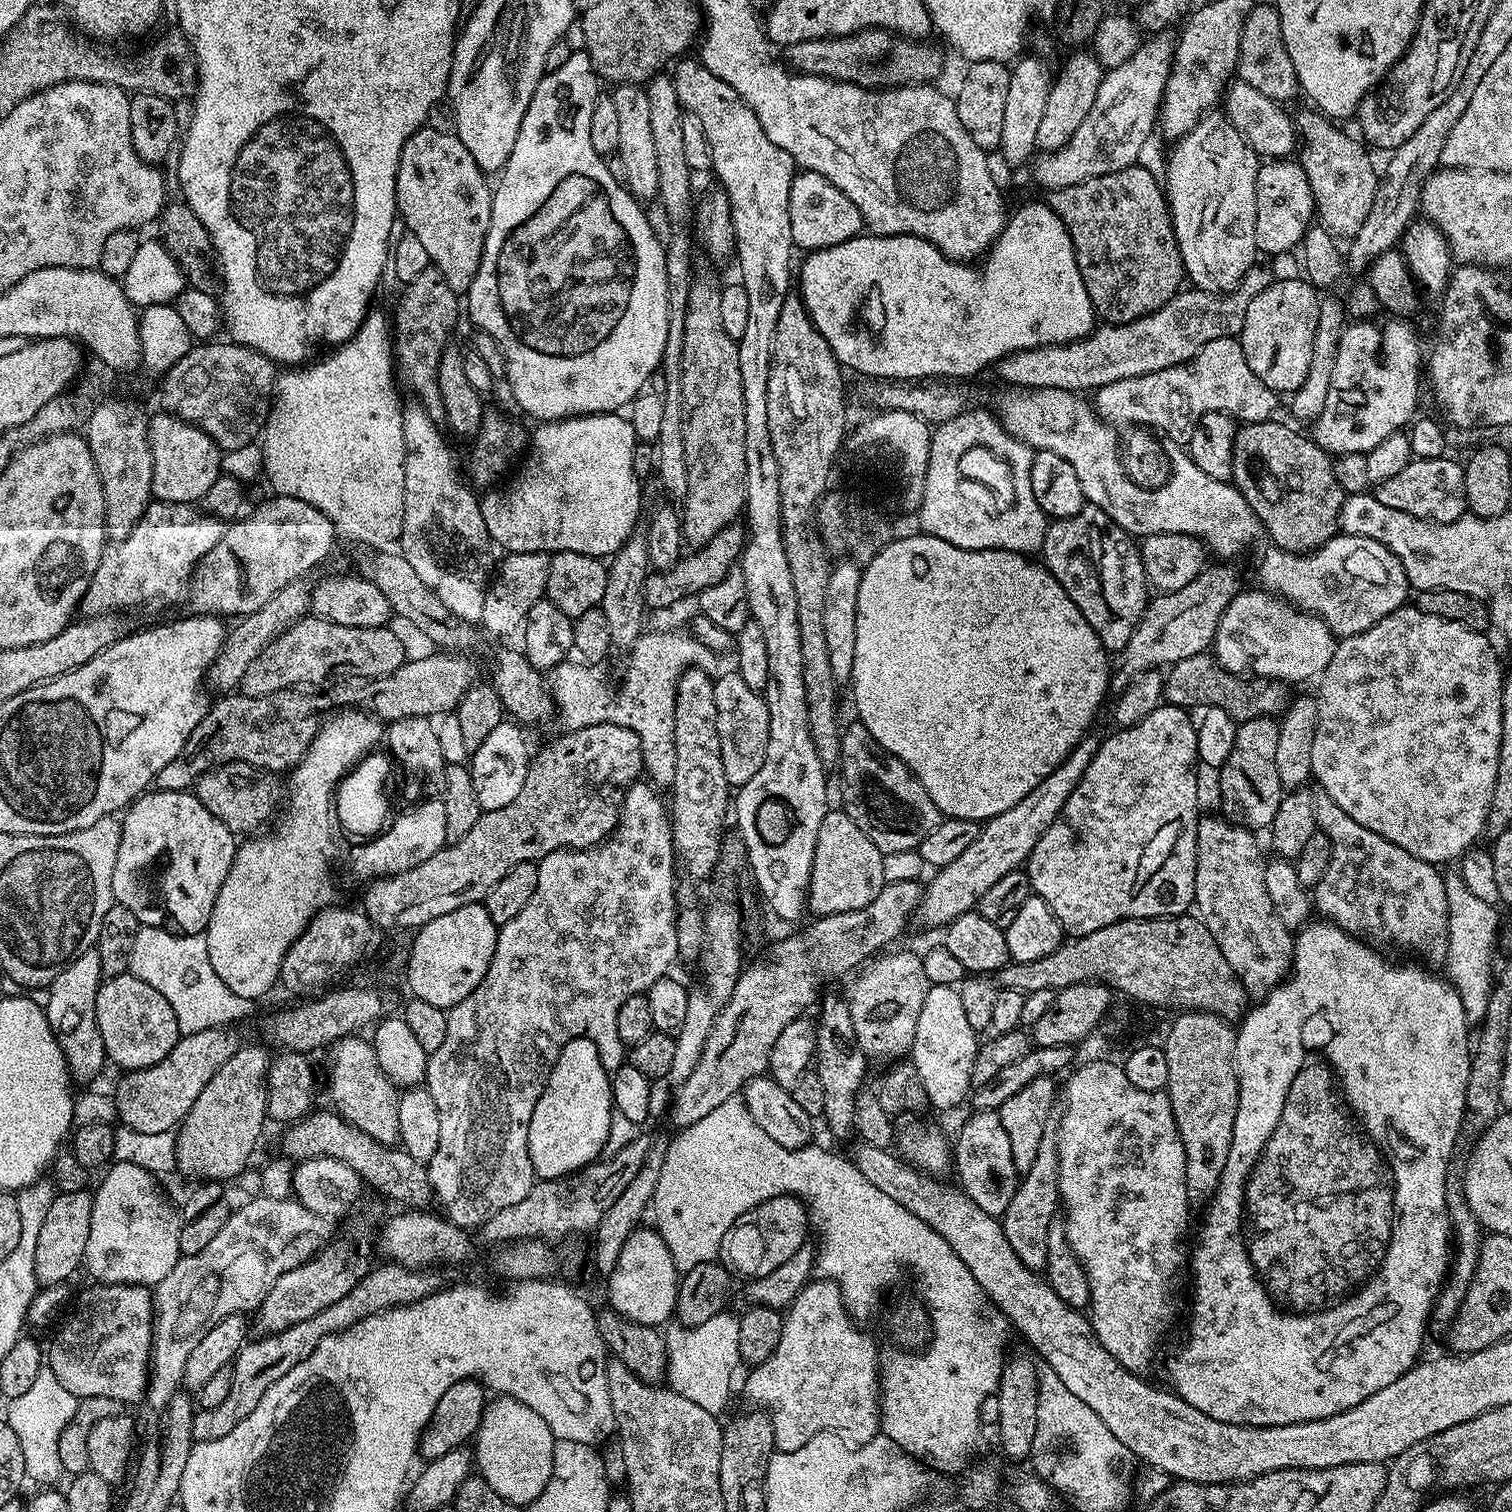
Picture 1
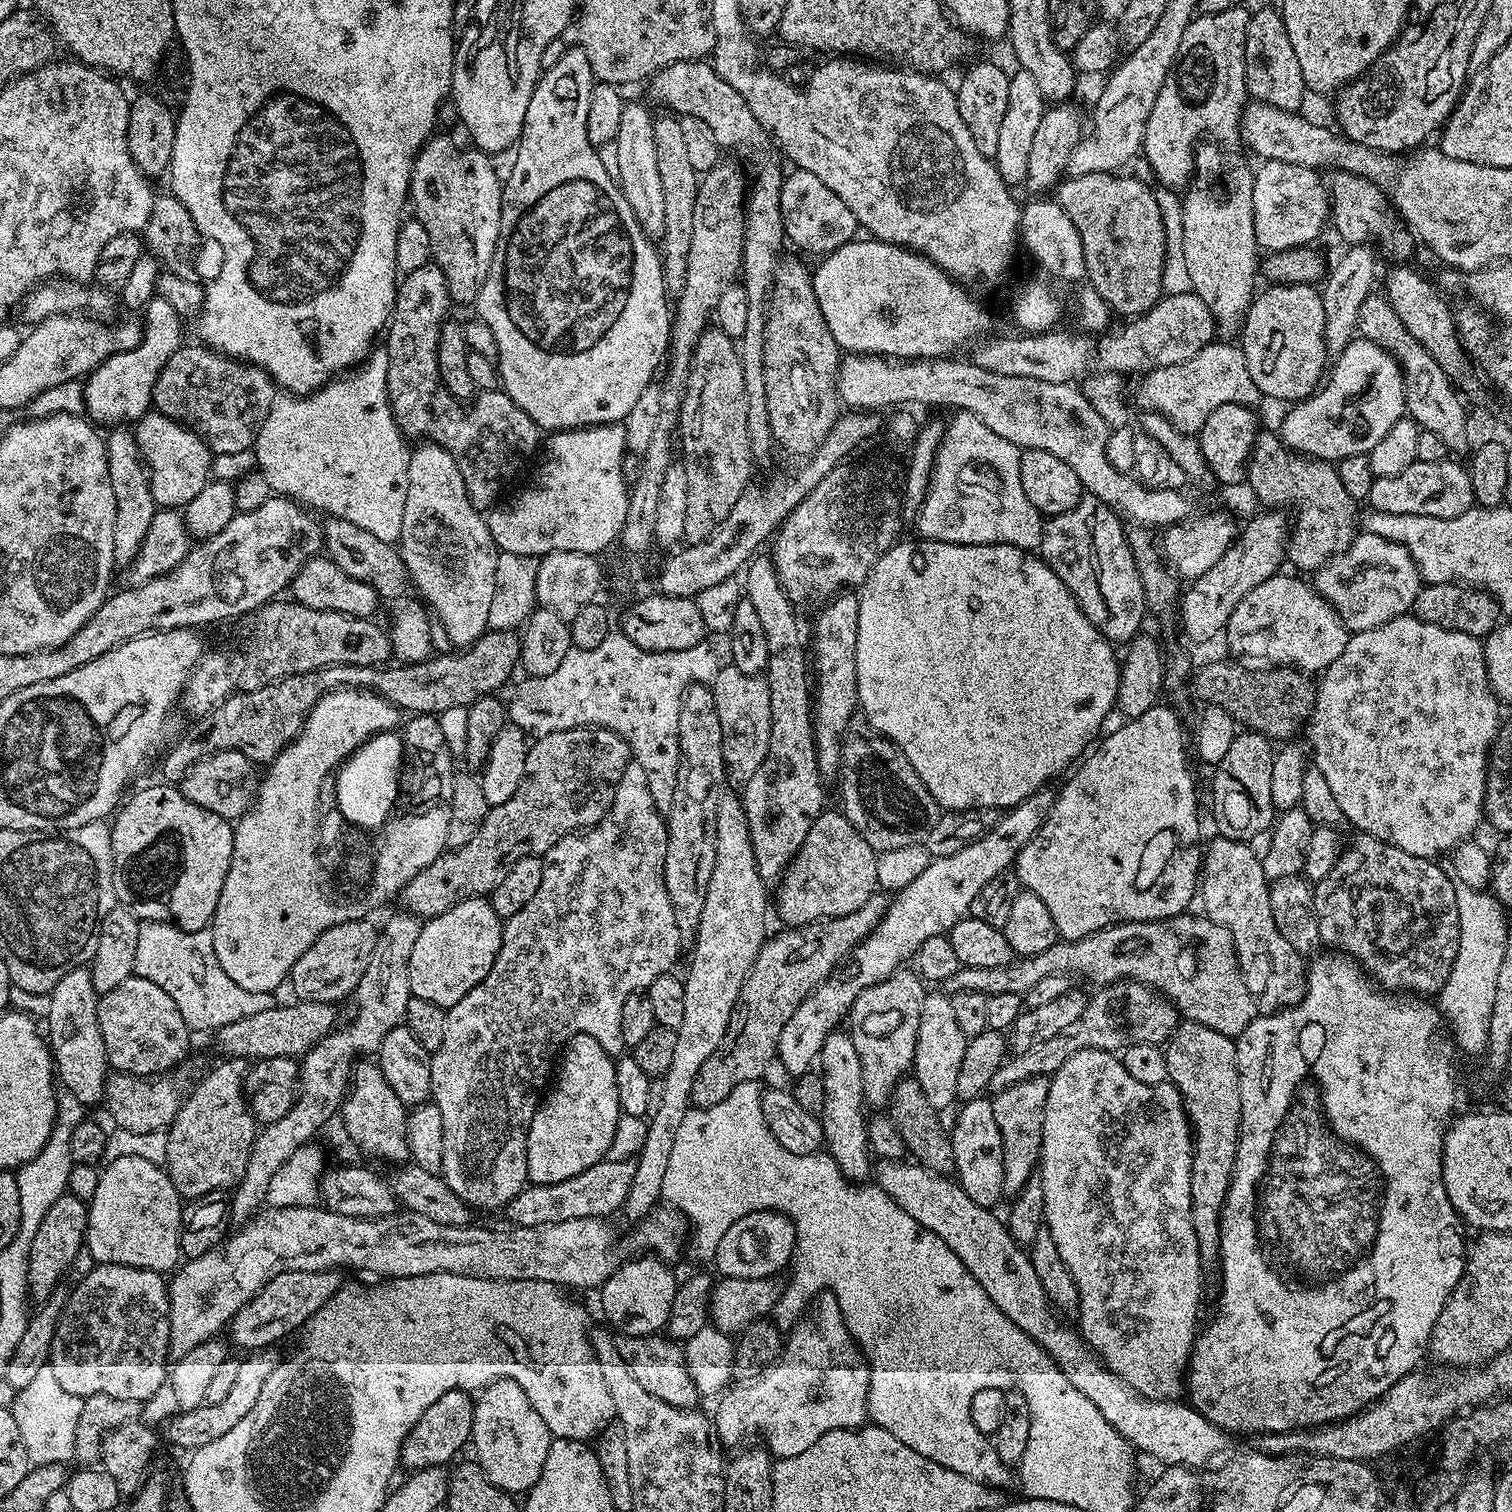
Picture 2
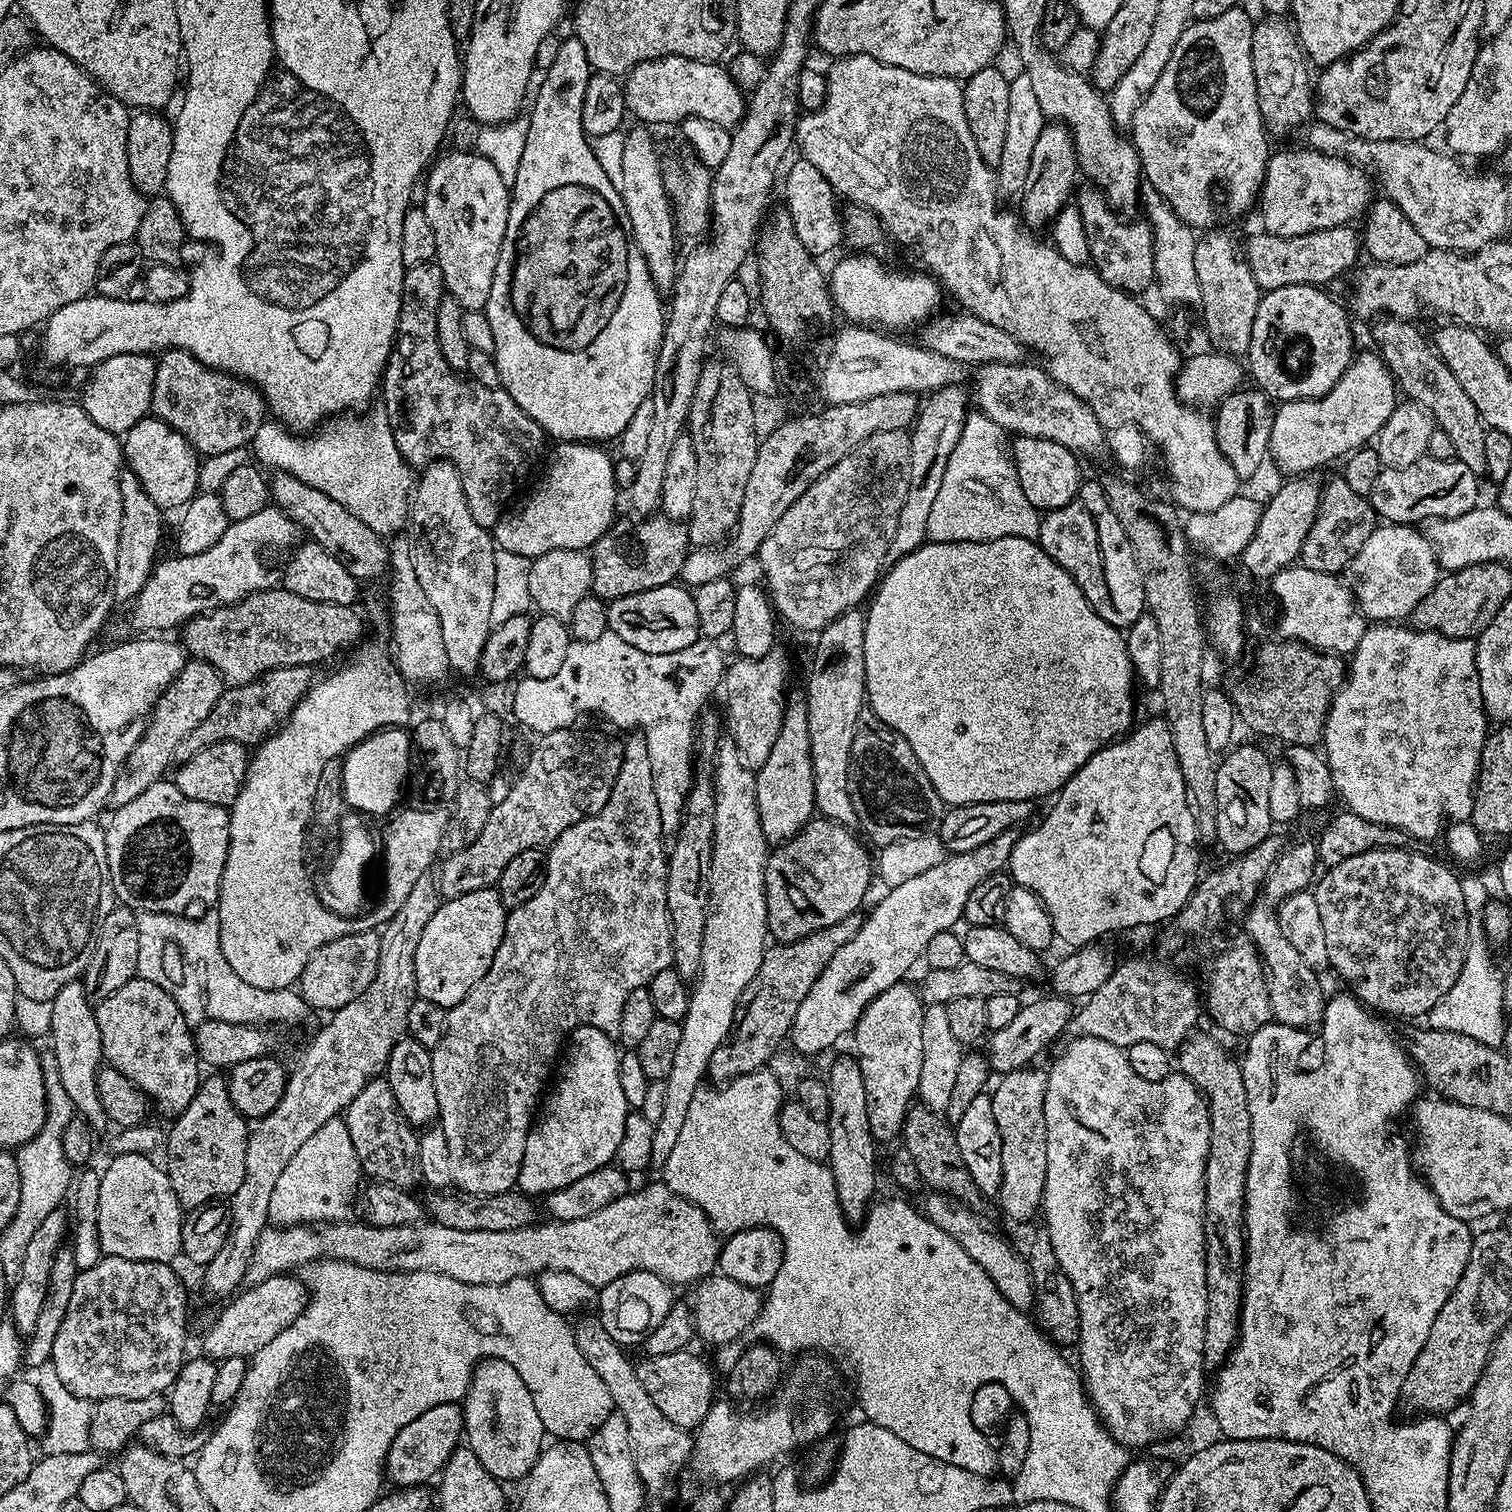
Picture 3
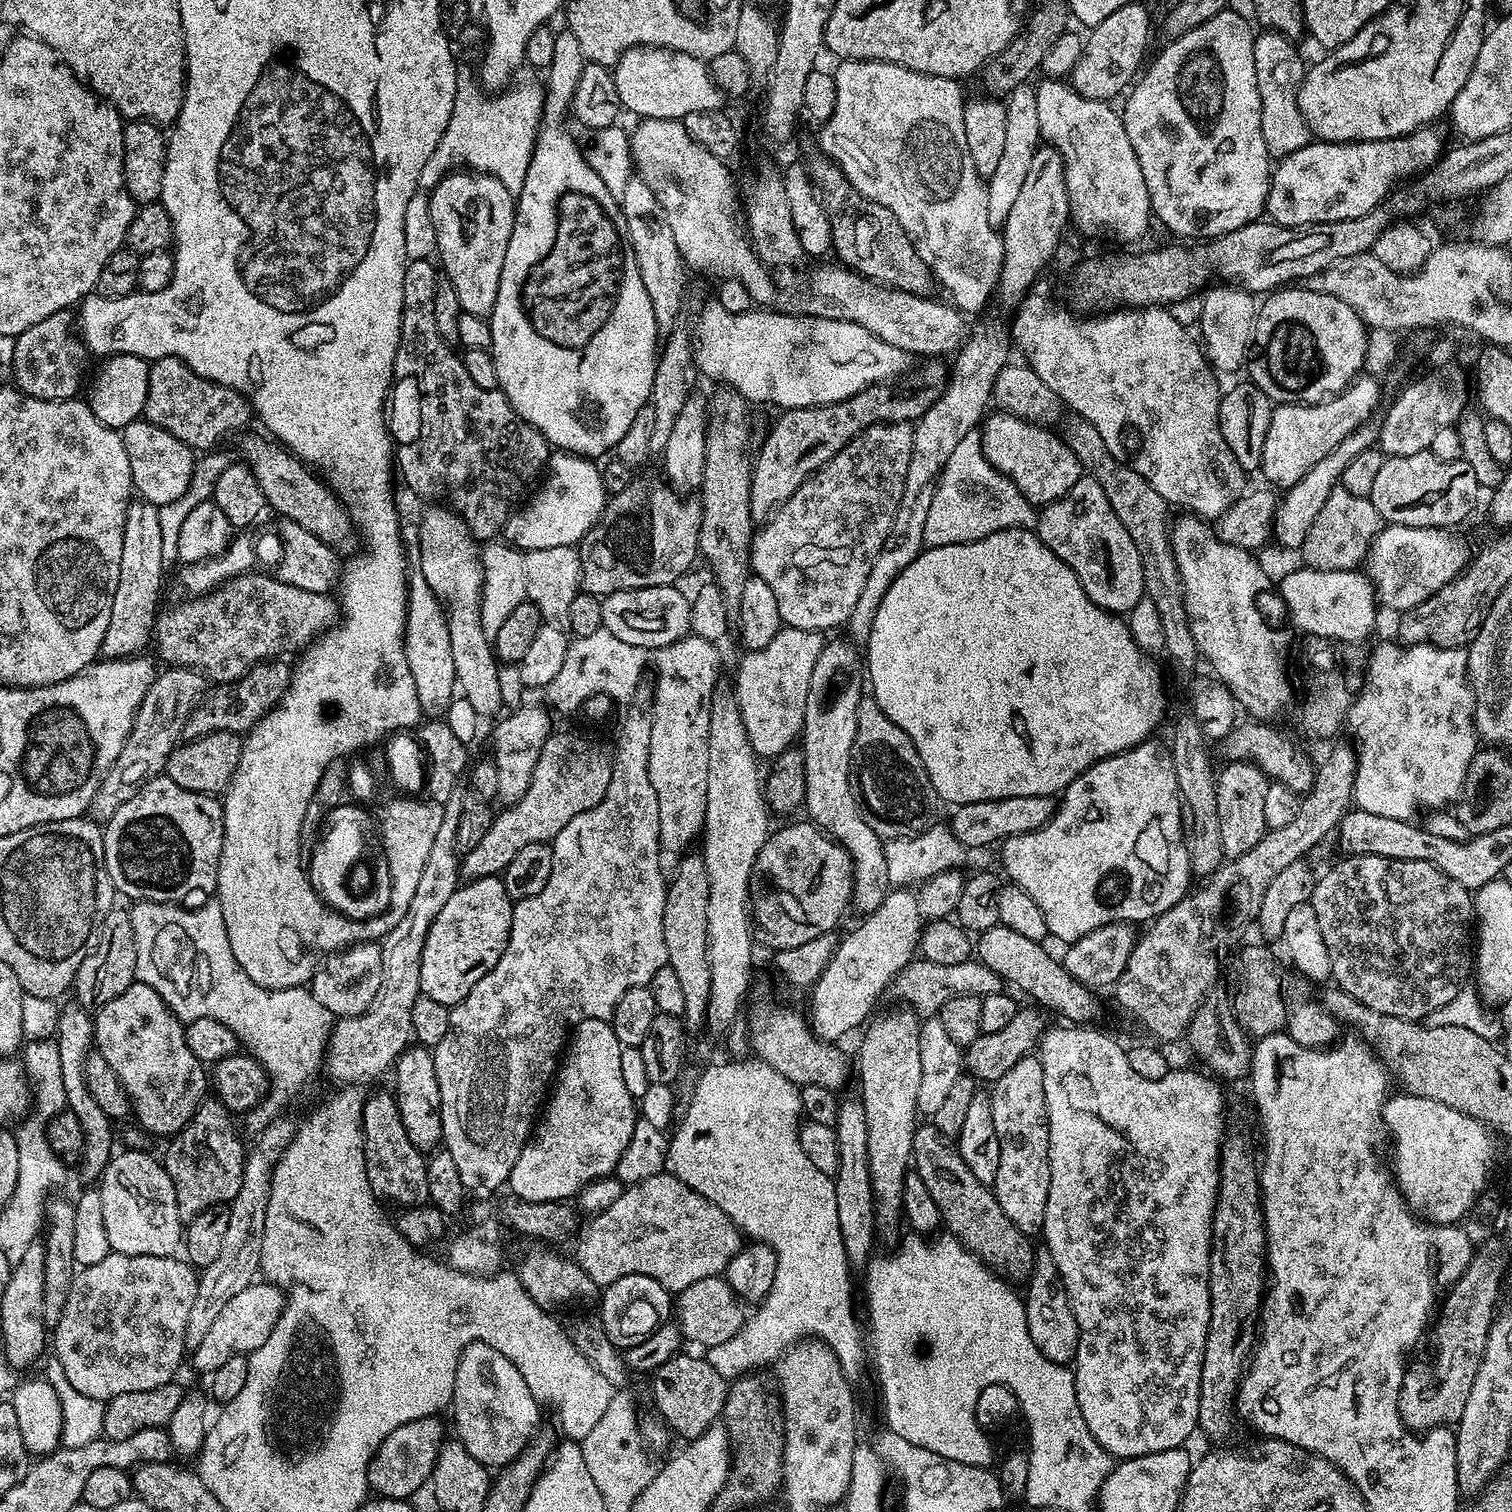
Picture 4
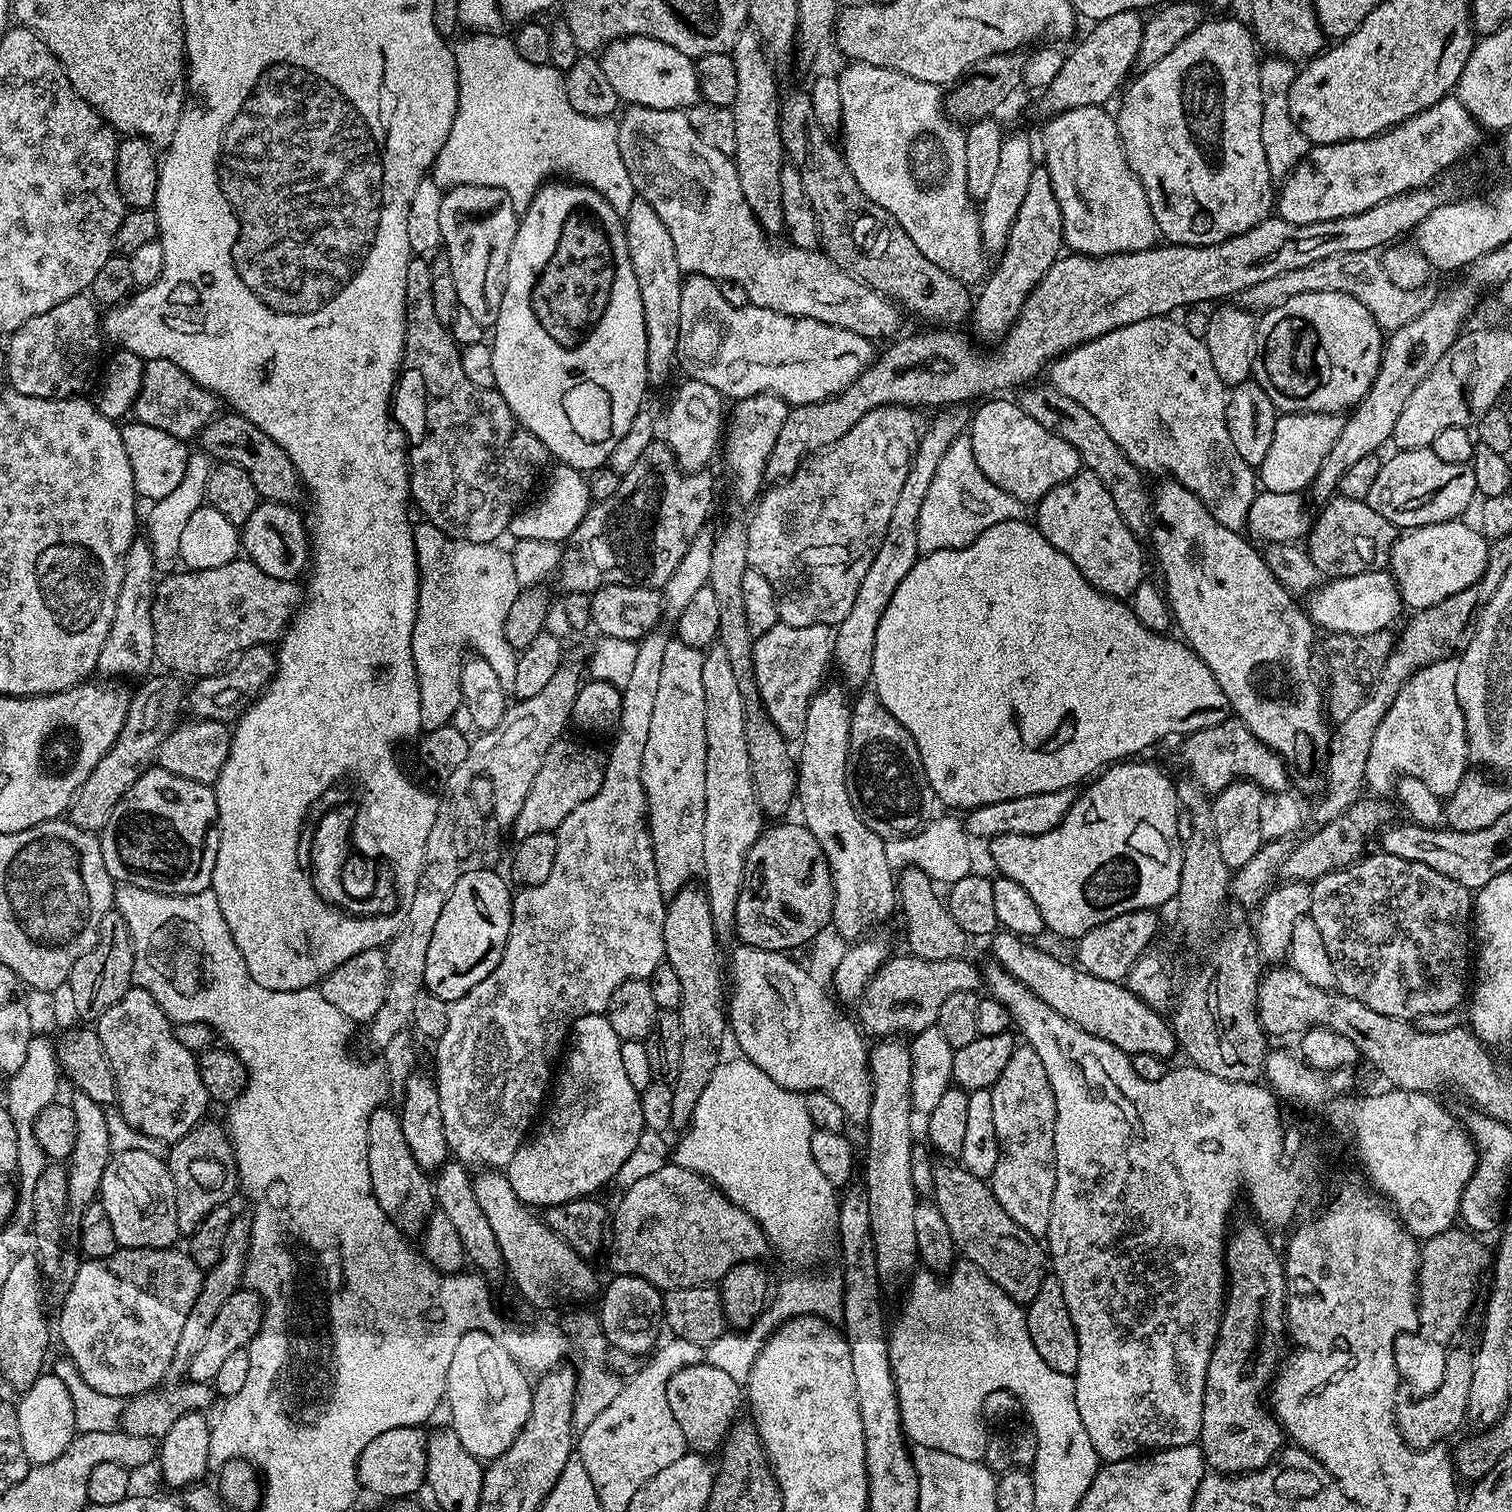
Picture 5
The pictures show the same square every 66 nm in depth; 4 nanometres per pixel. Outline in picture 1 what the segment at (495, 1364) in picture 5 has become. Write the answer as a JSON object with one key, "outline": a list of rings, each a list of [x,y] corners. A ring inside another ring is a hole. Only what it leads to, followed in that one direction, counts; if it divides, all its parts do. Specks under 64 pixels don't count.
{"outline":[[[503,1394],[489,1399],[484,1406],[482,1422],[474,1437],[475,1471],[506,1502],[527,1506],[535,1502],[550,1482],[557,1438],[539,1414],[530,1406]]]}

